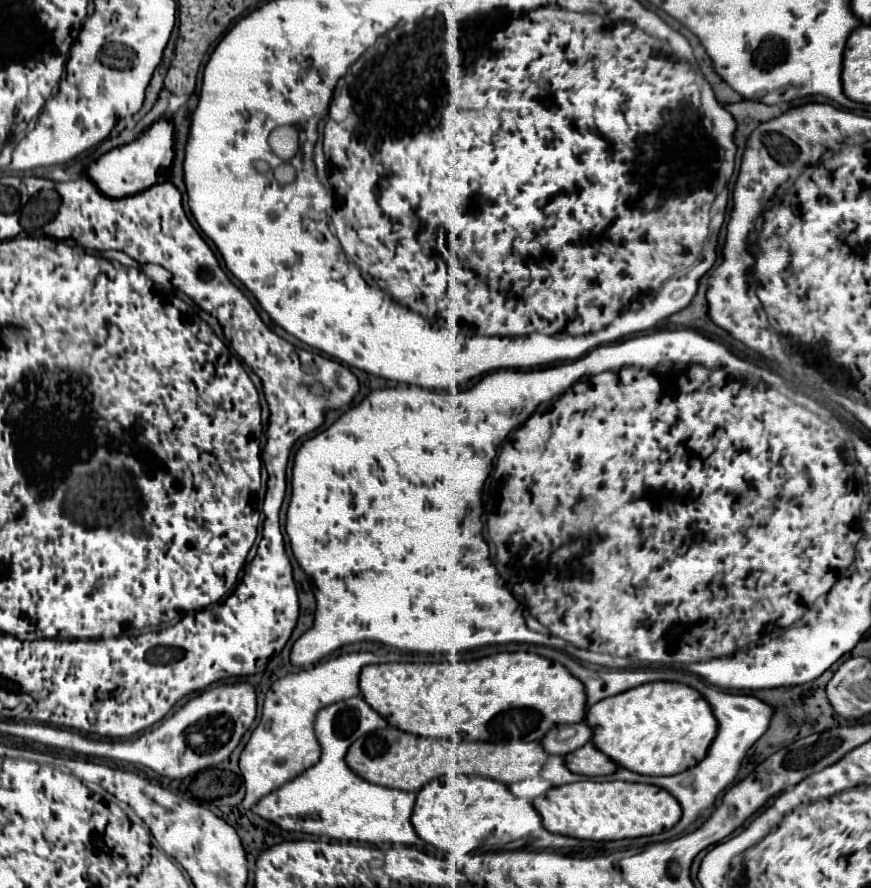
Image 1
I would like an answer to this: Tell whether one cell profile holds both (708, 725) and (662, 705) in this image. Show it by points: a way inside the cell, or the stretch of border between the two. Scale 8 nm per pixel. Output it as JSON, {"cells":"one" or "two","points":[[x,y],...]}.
{"cells":"one","points":[[693,720]]}

